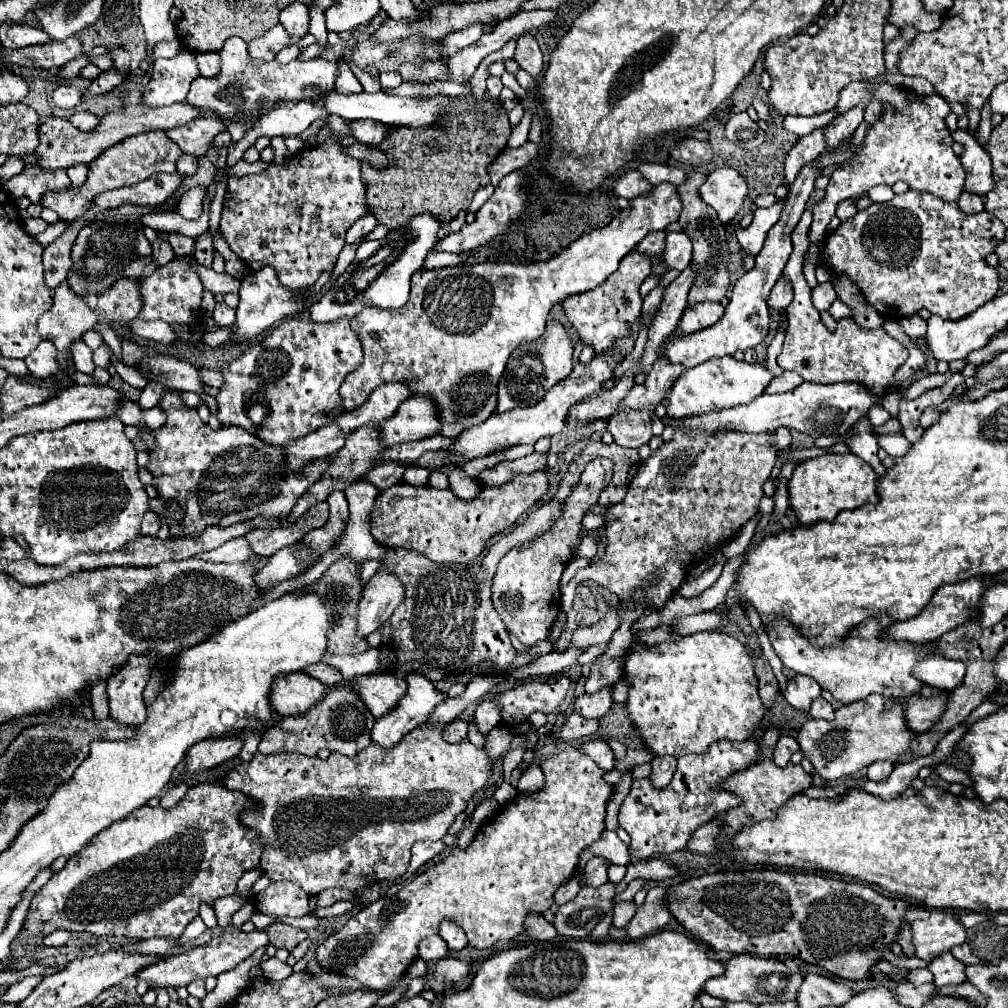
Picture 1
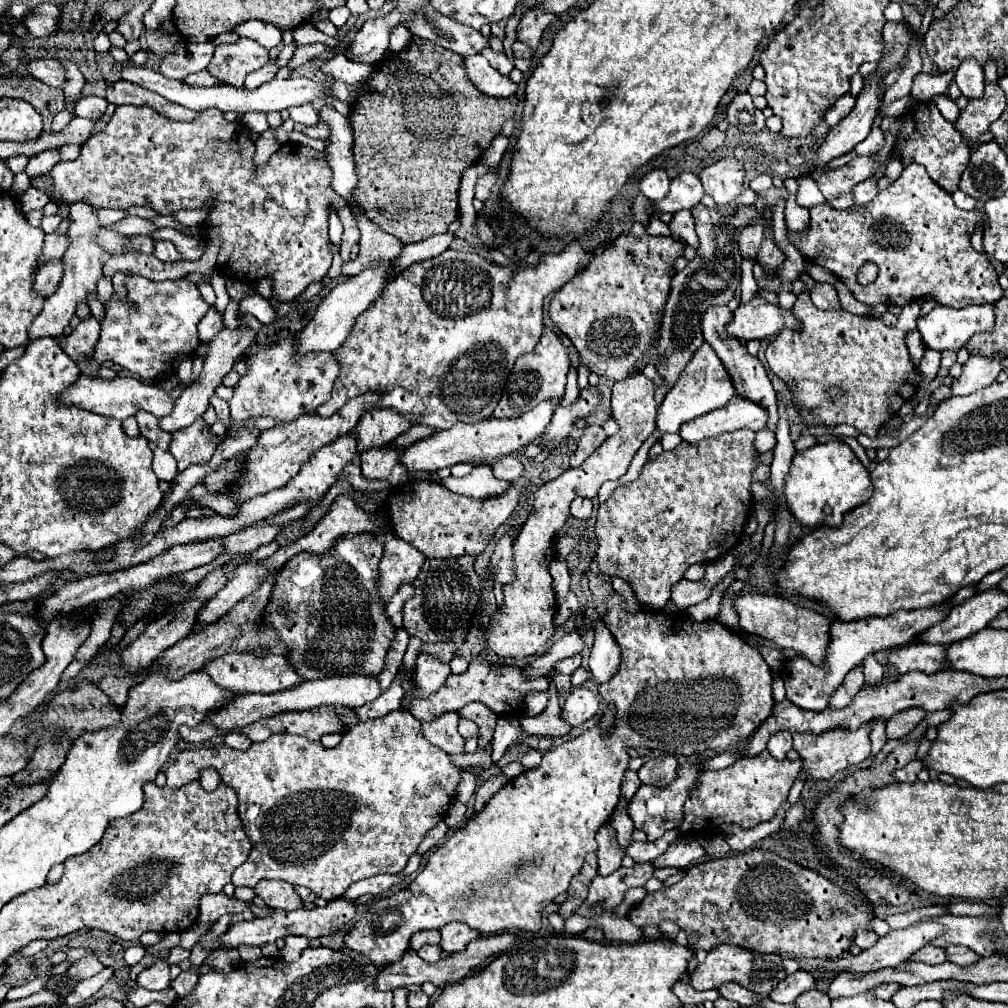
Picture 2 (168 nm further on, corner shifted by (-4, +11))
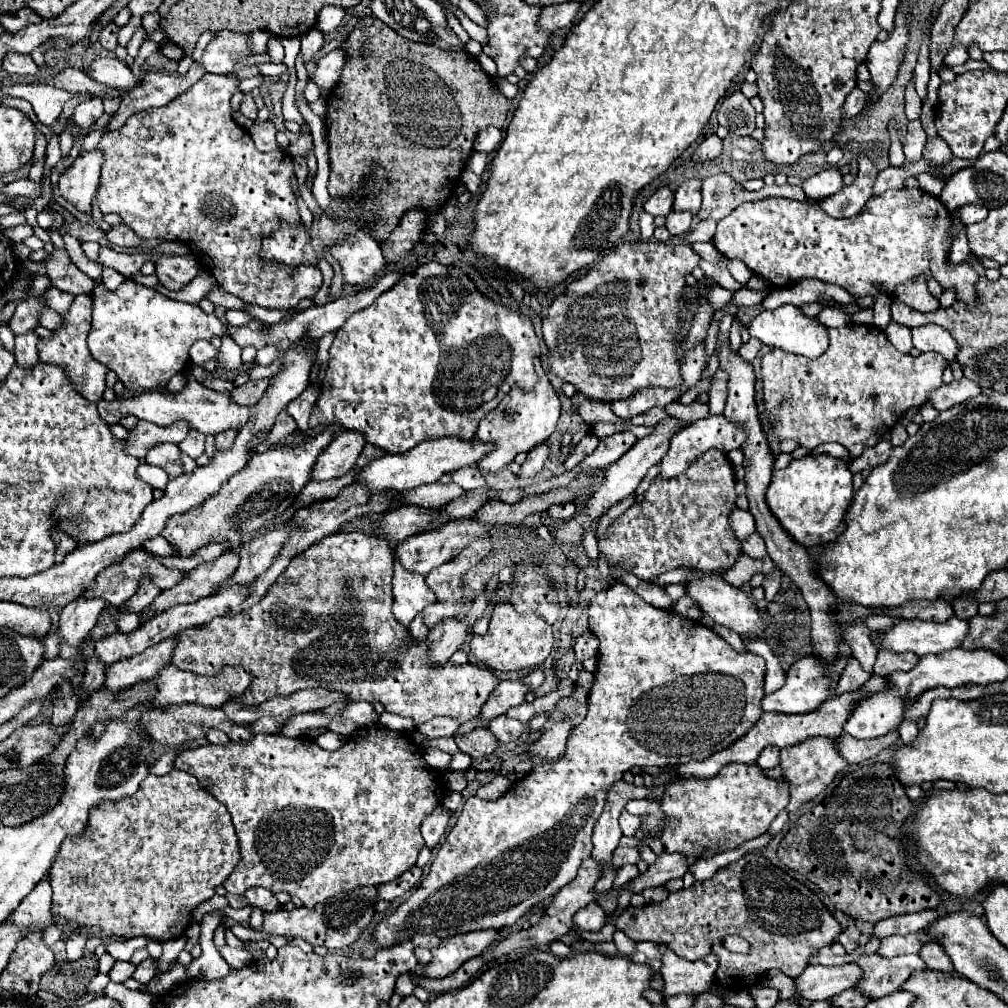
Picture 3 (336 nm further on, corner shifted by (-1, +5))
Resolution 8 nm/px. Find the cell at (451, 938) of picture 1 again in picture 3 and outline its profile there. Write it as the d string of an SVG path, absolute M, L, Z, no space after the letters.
M492 929L448 937L436 949L432 949L432 961L424 967L422 977L442 979L454 973L468 959L480 957L496 941L498 941L498 931Z

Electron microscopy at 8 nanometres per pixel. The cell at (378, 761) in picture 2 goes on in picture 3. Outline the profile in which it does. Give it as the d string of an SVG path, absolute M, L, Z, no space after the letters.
M382 725L358 729L350 739L346 739L346 743L340 749L336 749L332 753L320 749L318 743L312 741L312 737L290 739L284 735L260 733L260 735L254 735L254 739L250 739L246 745L230 741L228 745L204 745L204 747L196 747L196 749L186 749L176 757L174 767L194 775L200 781L200 785L204 785L204 789L212 797L216 797L232 815L238 843L240 843L240 863L234 867L230 877L222 883L224 889L228 893L238 893L238 895L244 895L244 891L248 887L266 887L272 893L286 891L290 895L296 895L304 903L304 907L308 907L308 909L312 909L316 903L324 903L326 899L330 899L342 891L350 891L350 889L360 887L360 885L388 883L388 881L396 879L398 875L402 875L404 871L408 871L416 863L416 857L418 857L420 849L424 847L424 839L420 837L420 823L426 815L432 813L432 809L442 799L440 779L426 765L426 761L422 757L422 749L416 747L416 743L408 735L404 735L402 731L392 731L392 729L386 729Z

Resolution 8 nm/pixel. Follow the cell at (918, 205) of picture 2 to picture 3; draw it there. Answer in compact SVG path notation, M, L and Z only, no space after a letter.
M920 189L884 191L882 195L870 197L864 209L850 219L834 219L826 215L818 203L768 197L762 201L742 203L742 207L736 207L728 217L720 219L714 235L714 245L728 259L744 261L746 267L752 273L760 275L770 289L790 287L800 279L812 277L824 283L840 285L854 297L866 295L878 297L880 295L880 291L876 289L878 283L884 283L886 293L890 293L898 283L922 275L924 279L936 279L944 289L954 287L958 291L956 295L958 301L972 303L976 299L974 283L978 279L978 273L968 263L960 263L956 267L948 265L948 251L952 245L948 239L948 227L950 213L946 211L946 207L942 207L938 197L924 193Z

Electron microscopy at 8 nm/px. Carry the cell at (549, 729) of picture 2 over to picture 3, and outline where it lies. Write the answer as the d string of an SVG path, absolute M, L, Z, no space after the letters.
M500 715L496 719L492 719L490 727L488 727L494 737L500 741L500 743L510 743L510 741L516 741L520 735L522 735L522 723L518 719L510 719L506 715Z

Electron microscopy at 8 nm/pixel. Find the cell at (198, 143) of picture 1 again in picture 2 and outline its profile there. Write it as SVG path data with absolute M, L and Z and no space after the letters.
M117 81L117 83L109 85L107 101L113 105L137 105L137 107L147 105L173 121L195 121L199 115L197 111L183 109L181 105L167 101L159 93L153 93L141 85L133 85L131 81Z

